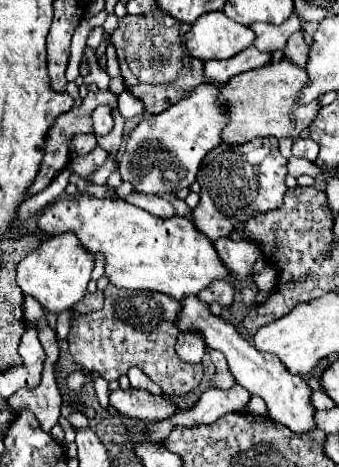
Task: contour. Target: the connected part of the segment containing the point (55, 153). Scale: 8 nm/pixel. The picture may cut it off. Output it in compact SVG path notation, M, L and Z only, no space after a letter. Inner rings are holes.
M94 91L94 93L88 93L86 103L82 101L80 107L72 107L68 113L62 113L56 119L56 123L48 131L48 137L46 137L46 153L44 153L44 159L42 159L38 177L36 177L34 185L28 189L28 197L32 197L32 195L40 193L42 189L46 189L52 183L52 179L68 165L68 161L70 161L70 149L68 149L68 145L70 145L70 139L76 133L94 133L94 127L92 127L92 111L98 105L108 105L110 109L116 109L116 95L112 95L110 91Z

